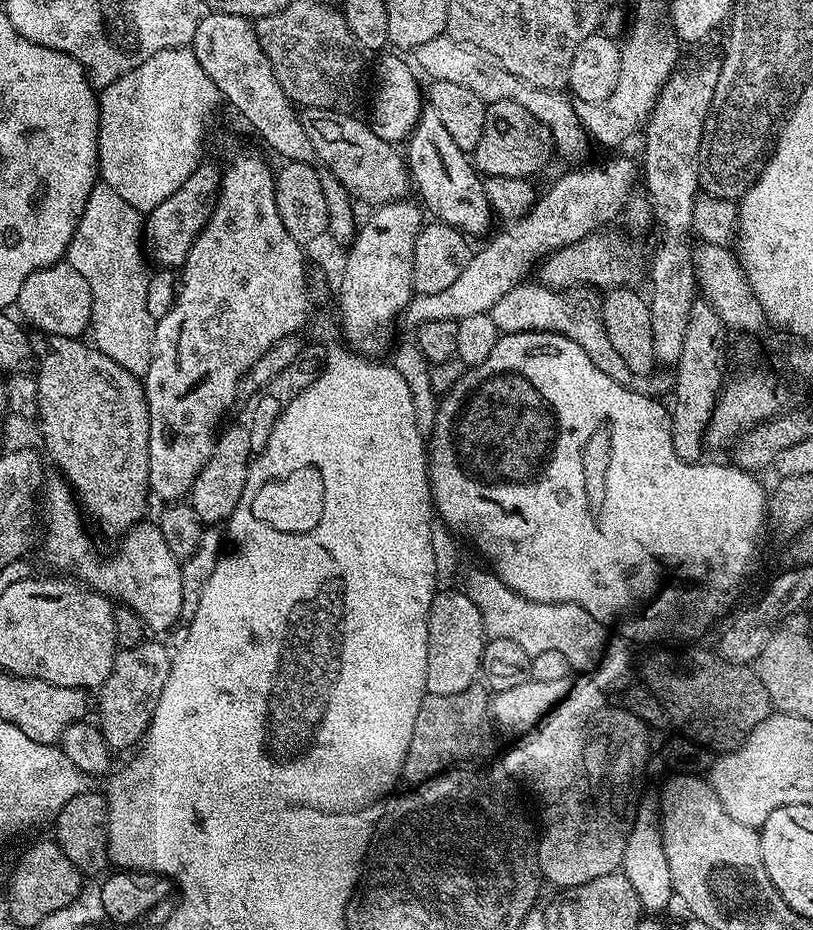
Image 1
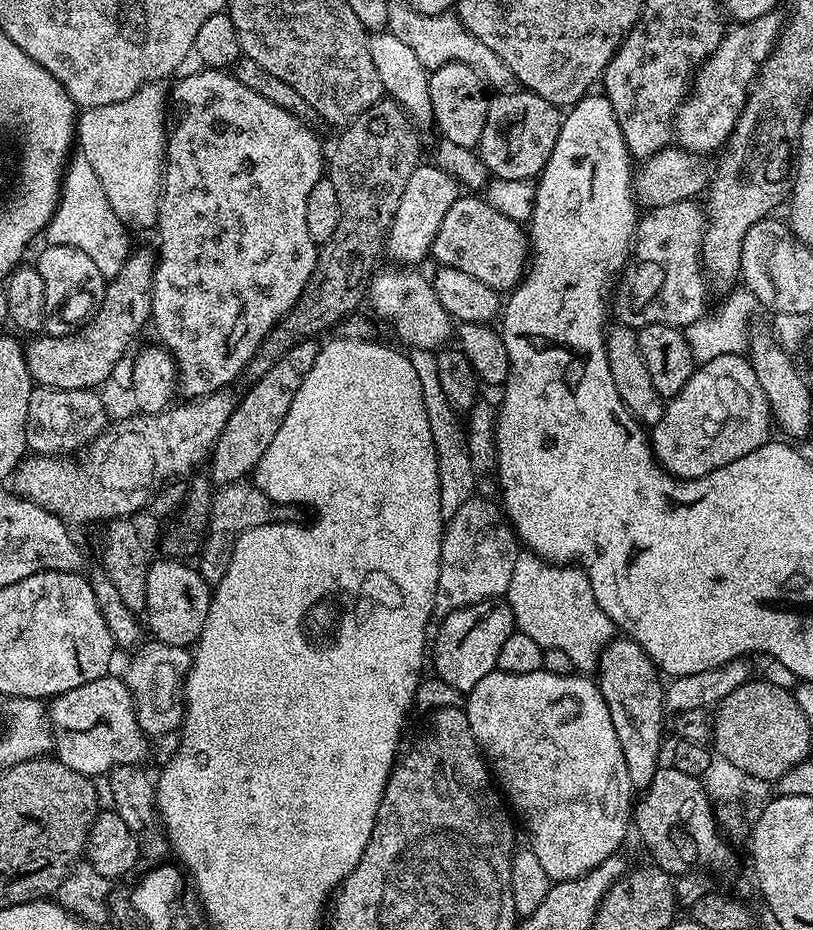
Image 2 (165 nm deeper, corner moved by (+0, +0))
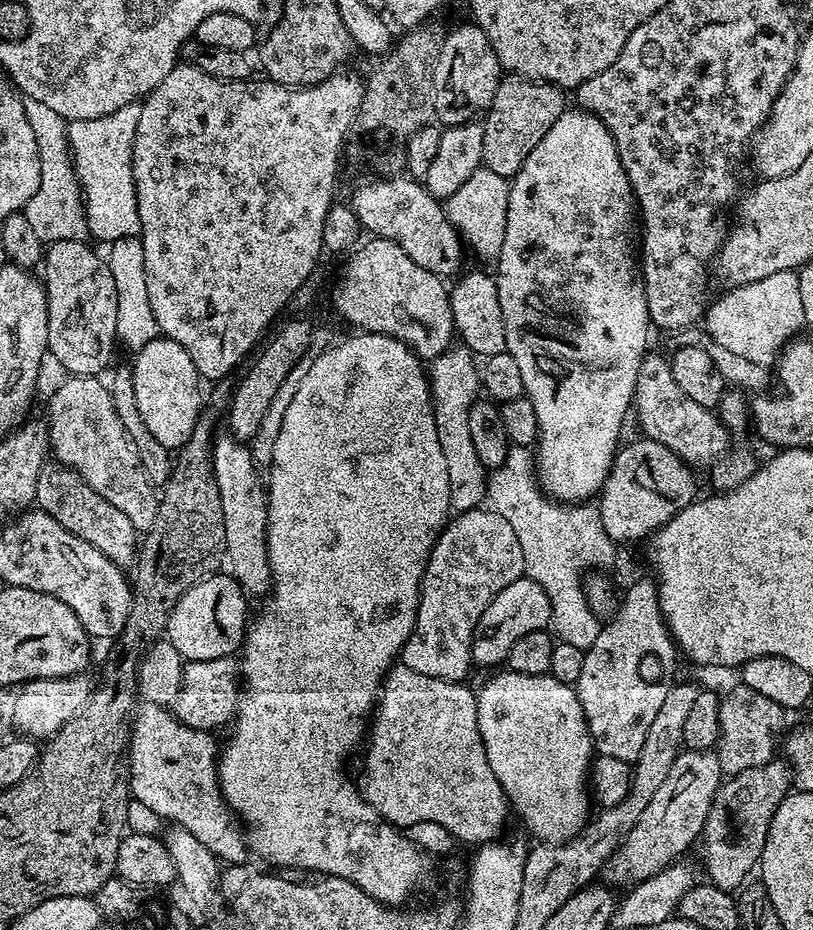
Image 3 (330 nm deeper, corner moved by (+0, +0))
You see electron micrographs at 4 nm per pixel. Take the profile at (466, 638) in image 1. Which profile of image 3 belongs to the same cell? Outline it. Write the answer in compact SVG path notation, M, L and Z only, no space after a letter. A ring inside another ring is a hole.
M521 578L510 582L501 592L497 592L495 598L486 606L482 618L476 623L476 629L472 635L472 662L473 665L488 668L491 664L503 665L510 654L510 646L518 642L526 634L543 632L551 625L552 611L550 610L550 598L546 598L546 590L538 586L538 582Z

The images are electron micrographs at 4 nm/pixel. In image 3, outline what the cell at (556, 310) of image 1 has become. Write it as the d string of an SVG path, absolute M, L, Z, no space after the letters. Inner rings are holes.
M654 352L645 355L635 382L633 413L647 439L660 442L684 461L698 468L710 466L710 480L715 491L732 491L756 471L758 460L748 452L728 452L731 435L711 410L686 396L674 381L671 363Z

